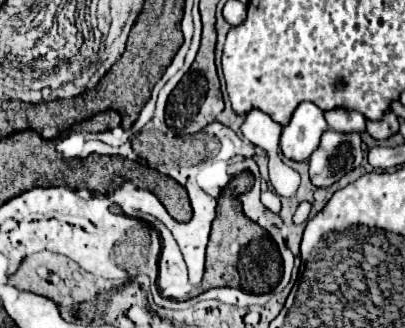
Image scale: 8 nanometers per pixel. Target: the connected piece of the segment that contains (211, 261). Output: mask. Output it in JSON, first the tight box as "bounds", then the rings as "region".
{"bounds":[187,188,283,298],"region":[[[227,188],[219,198],[217,218],[213,220],[211,226],[211,240],[207,246],[207,270],[203,282],[187,298],[195,298],[219,286],[241,288],[245,292],[255,294],[255,274],[257,274],[257,294],[275,290],[275,286],[283,278],[283,254],[267,230],[259,228],[259,224],[243,216],[243,208],[239,208],[239,196],[231,188]]]}

